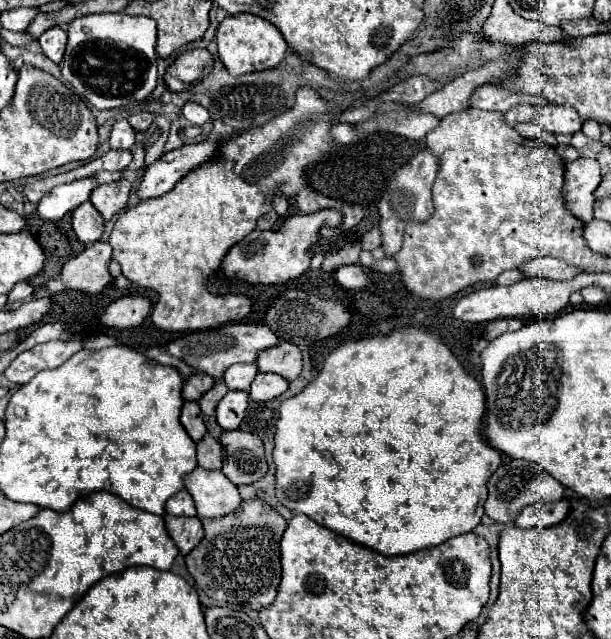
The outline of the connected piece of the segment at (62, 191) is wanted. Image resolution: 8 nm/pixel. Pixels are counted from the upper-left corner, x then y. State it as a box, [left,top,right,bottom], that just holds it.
[36,178,96,220]

